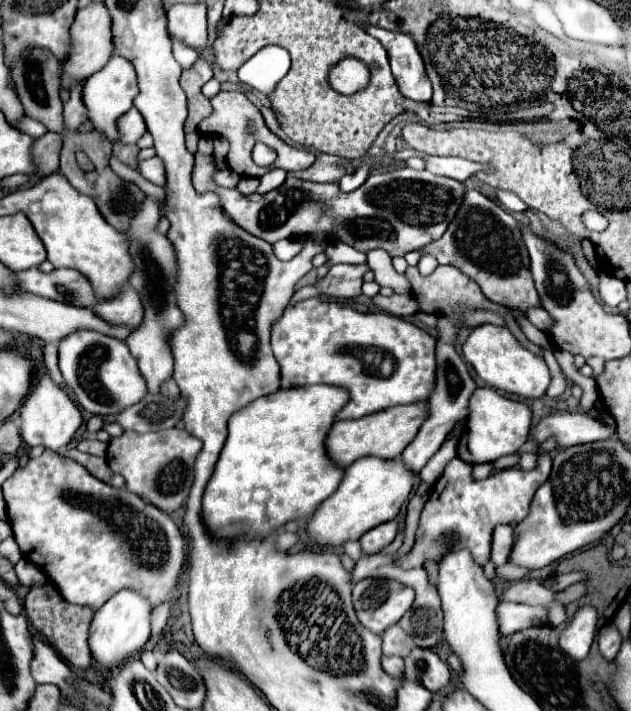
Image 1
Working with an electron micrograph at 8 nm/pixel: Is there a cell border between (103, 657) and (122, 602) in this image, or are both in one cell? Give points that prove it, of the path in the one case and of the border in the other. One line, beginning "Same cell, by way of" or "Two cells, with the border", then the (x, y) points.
Same cell, by way of (105, 655)

